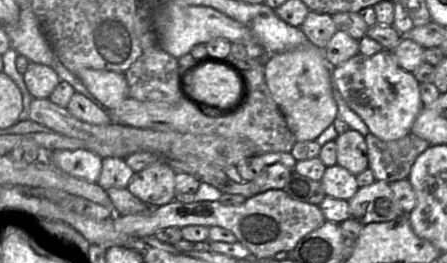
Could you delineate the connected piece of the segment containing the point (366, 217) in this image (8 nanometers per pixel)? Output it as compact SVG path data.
M383 180L359 187L348 203L351 217L363 226L372 222L388 222L404 215L389 183Z

